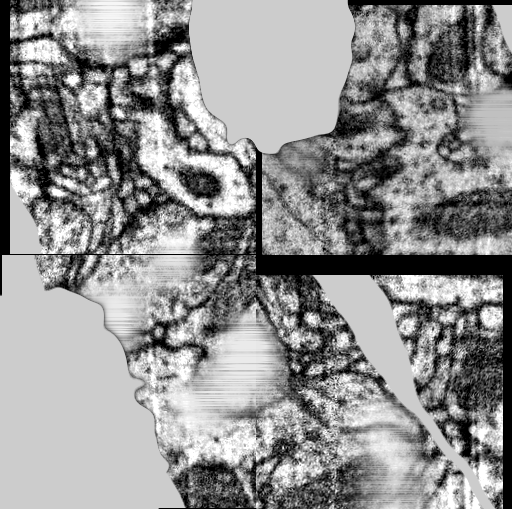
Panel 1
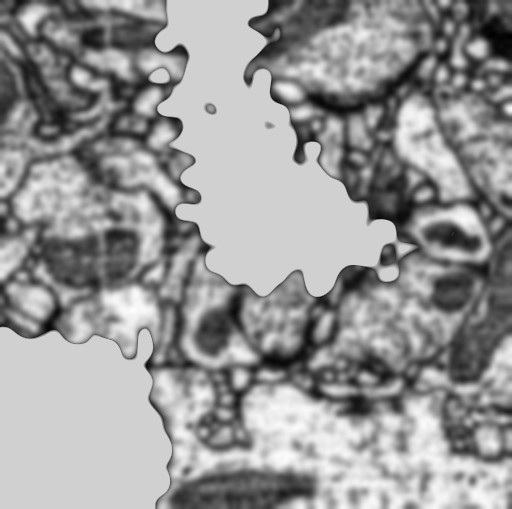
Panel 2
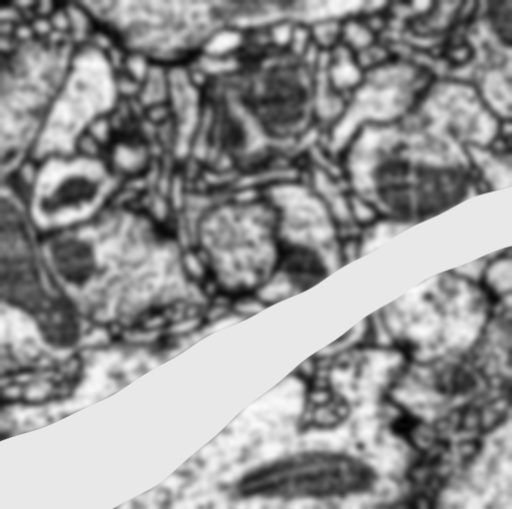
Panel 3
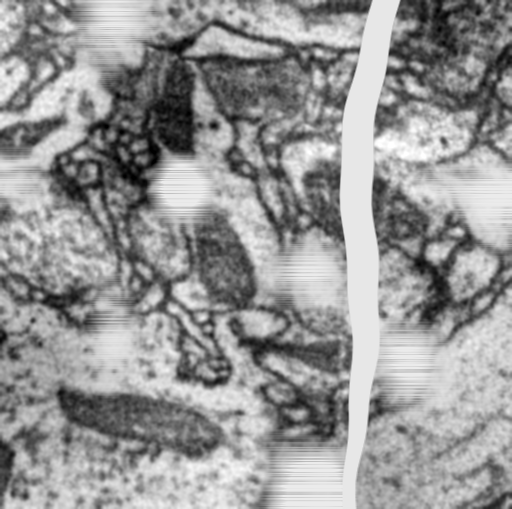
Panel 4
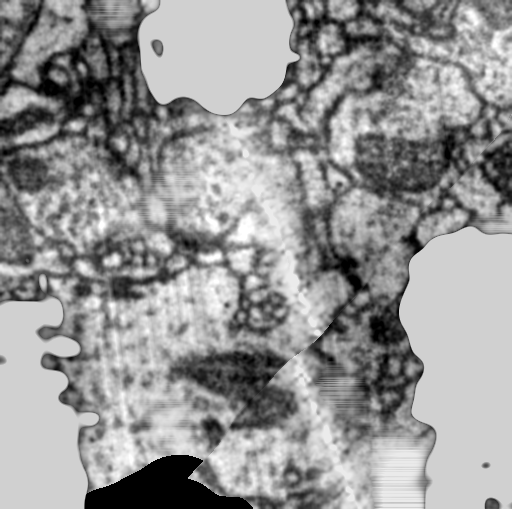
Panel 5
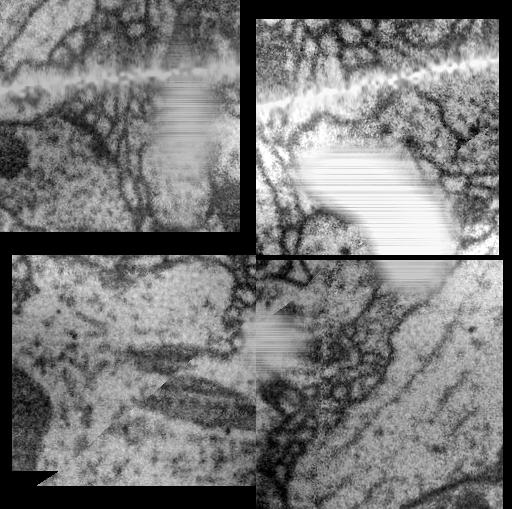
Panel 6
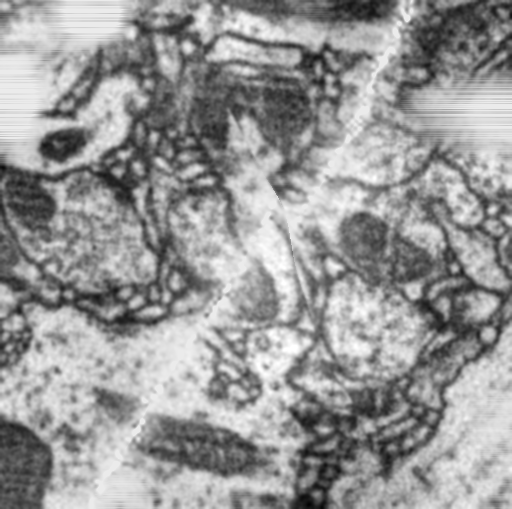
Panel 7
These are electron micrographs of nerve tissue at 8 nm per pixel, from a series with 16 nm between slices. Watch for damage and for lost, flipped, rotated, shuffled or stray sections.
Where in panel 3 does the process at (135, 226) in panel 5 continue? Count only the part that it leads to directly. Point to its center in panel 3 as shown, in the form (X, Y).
(118, 270)

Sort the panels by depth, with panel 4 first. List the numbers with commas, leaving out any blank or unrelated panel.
4, 7, 1, 6, 3, 2, 5

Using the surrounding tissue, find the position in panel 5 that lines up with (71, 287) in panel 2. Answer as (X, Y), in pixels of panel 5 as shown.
(419, 190)

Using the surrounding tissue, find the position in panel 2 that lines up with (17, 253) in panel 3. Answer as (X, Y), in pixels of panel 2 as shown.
(509, 279)

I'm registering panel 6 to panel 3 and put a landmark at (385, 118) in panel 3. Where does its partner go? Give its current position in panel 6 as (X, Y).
(344, 115)

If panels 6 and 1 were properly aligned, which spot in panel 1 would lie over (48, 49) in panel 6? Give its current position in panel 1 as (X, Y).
(209, 140)

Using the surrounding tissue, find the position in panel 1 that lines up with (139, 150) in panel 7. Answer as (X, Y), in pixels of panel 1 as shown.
(123, 174)

